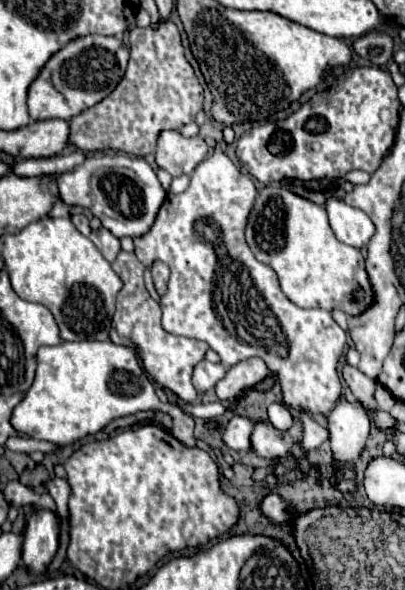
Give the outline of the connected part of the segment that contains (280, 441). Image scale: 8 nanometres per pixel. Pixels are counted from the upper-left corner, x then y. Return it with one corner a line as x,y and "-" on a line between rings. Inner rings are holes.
256,422
252,432
252,448
258,456
270,458
270,460
282,460
290,452
294,444
298,444
302,438
302,424
294,422
290,430
280,432
264,422

